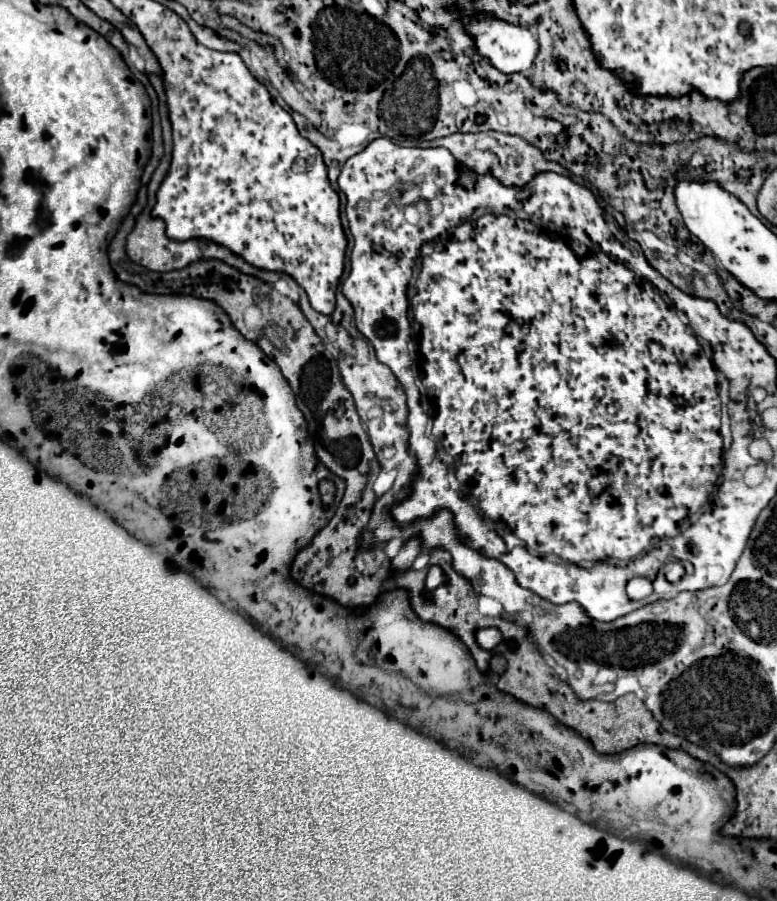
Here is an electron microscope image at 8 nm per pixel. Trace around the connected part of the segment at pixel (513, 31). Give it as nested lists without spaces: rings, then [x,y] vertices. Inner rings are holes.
[[[484,11],[462,17],[462,25],[464,25],[466,35],[472,37],[478,55],[486,57],[490,61],[490,65],[496,67],[498,71],[502,71],[502,73],[524,73],[530,69],[530,65],[538,53],[538,39],[532,35],[530,29],[506,23],[502,19],[484,17]]]

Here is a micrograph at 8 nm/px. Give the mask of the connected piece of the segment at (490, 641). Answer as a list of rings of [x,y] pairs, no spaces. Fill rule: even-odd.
[[[480,629],[476,631],[476,641],[482,649],[494,649],[502,639],[502,633],[498,629]]]

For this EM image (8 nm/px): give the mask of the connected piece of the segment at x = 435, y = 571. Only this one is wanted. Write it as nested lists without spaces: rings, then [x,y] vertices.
[[[435,565],[430,567],[425,582],[426,597],[430,597],[432,591],[434,591],[434,587],[438,587],[438,585],[442,585],[442,583],[446,583],[446,581],[448,581],[448,579],[446,579],[446,575],[439,566]]]

